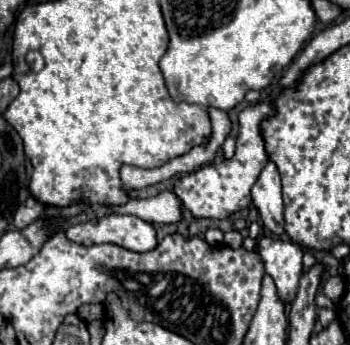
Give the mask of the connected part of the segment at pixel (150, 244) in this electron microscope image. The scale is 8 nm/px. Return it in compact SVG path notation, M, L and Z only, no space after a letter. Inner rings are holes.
M104 215L66 229L66 237L80 245L114 243L128 251L152 251L158 245L152 223L134 215Z

